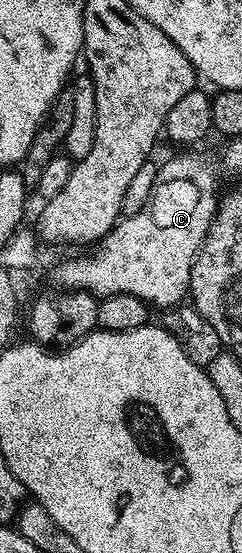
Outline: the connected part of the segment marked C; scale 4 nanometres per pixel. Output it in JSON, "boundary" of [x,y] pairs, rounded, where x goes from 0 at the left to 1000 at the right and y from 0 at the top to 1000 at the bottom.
{"boundary":[[[740,282],[727,289],[707,289],[686,298],[682,295],[661,302],[640,335],[632,336],[632,351],[616,358],[616,365],[599,365],[599,373],[566,387],[545,391],[508,391],[504,396],[479,403],[475,410],[405,436],[397,452],[380,463],[335,463],[318,470],[277,470],[264,477],[244,477],[227,485],[227,506],[248,523],[306,524],[318,528],[368,528],[397,539],[438,539],[450,535],[550,535],[566,542],[587,542],[612,553],[645,550],[657,561],[686,561],[719,557],[777,533],[789,519],[789,483],[806,477],[806,465],[822,459],[822,447],[847,438],[855,418],[872,414],[872,405],[888,398],[888,383],[905,378],[905,365],[913,360],[913,345],[905,347],[905,311],[888,304],[851,304],[839,298],[839,289],[822,282]]]}

